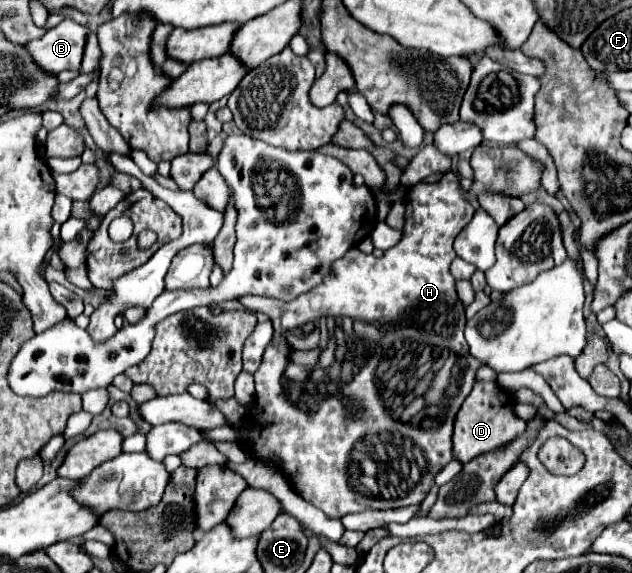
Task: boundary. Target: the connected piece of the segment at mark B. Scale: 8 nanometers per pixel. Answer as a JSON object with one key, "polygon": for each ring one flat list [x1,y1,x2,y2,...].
{"polygon":[[62,20,50,28,42,38,24,44,36,66,46,74,60,74,62,70,80,70,88,30,74,20]]}

